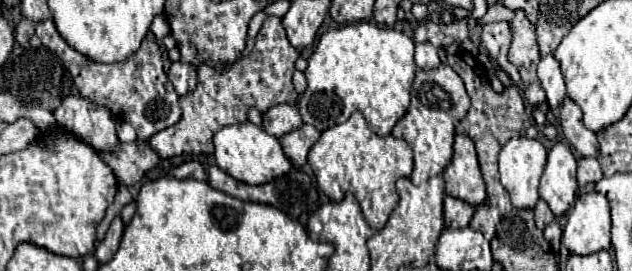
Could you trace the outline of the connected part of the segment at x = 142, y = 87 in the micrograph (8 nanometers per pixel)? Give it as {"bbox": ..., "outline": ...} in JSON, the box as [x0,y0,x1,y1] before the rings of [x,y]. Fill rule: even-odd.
{"bbox":[36,19,180,139],"outline":[[[52,19],[40,21],[36,27],[36,35],[42,39],[42,45],[54,51],[64,67],[70,71],[74,85],[78,87],[80,95],[88,97],[90,101],[96,101],[98,105],[106,107],[112,111],[118,119],[130,121],[130,125],[136,129],[138,139],[148,139],[154,133],[174,125],[180,119],[180,105],[178,105],[178,93],[174,91],[172,83],[168,81],[164,73],[164,63],[162,63],[162,51],[154,39],[144,39],[136,55],[122,63],[96,63],[84,57],[82,53],[74,51],[56,31],[56,25]]]}

